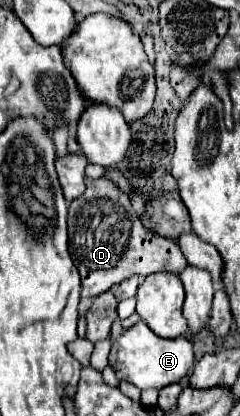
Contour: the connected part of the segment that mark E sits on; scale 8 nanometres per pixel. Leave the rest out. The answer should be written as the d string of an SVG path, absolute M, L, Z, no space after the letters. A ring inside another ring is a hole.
M140 320L136 326L122 332L118 342L110 350L108 362L116 370L118 380L130 380L140 390L146 390L146 388L162 390L168 384L176 384L182 378L186 378L188 372L194 368L196 358L194 358L192 340L188 340L186 336L172 338L172 340L160 338Z

